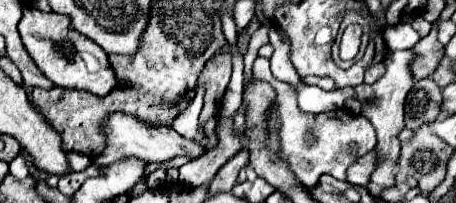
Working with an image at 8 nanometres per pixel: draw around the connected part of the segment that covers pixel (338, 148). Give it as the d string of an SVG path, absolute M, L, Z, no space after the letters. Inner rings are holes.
M258 57L254 61L254 77L264 79L272 83L276 89L276 115L280 121L280 153L282 159L288 161L290 169L296 173L296 177L308 187L314 187L322 173L328 173L340 181L346 181L346 171L357 158L364 156L368 151L376 147L376 133L372 131L372 123L364 119L362 115L350 115L346 109L336 109L320 115L304 113L298 109L298 101L294 95L294 89L288 87L288 83L278 81L270 71L270 59ZM308 135L312 135L312 143L308 143ZM350 143L356 143L358 150L355 155L350 153Z

